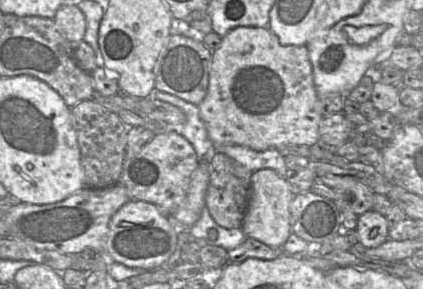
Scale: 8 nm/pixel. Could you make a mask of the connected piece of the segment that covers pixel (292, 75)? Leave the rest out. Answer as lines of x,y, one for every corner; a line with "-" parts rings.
238,26
230,30
222,37
219,48
212,52
212,61
209,73
209,85
205,98
198,105
200,118
205,124
209,139
213,146
239,145
246,146
256,151
264,151
270,148
282,147
283,145
306,145
312,146
320,143
319,125
323,119
321,103
317,94
314,81
313,69
309,59
307,46
287,45
282,46
278,37
266,27

